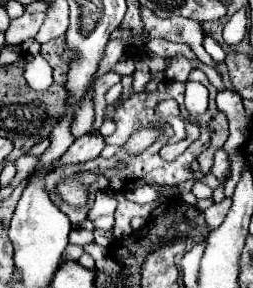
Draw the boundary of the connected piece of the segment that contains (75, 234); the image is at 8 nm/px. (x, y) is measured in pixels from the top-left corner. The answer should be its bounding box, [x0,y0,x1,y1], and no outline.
[69,229,94,246]

